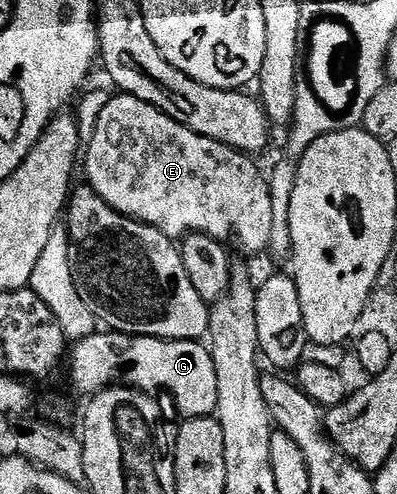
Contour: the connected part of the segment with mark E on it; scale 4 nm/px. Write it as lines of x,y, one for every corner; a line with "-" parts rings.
116,95
98,116
93,139
86,146
82,169
88,172
87,184
110,208
153,225
168,237
183,239
201,233
221,243
227,242
227,237
236,237
242,252
260,253
272,243
272,200
269,182
265,178
263,181
248,161
251,160
245,154
190,131
190,127
167,117
161,109
136,97

